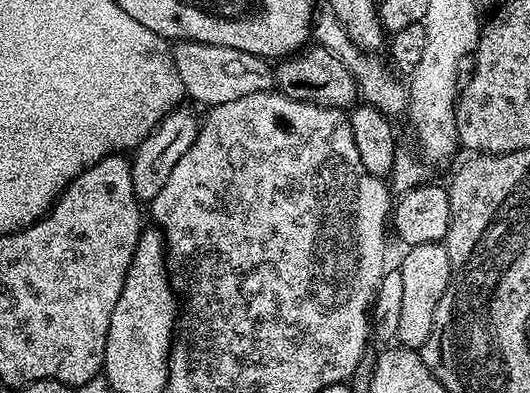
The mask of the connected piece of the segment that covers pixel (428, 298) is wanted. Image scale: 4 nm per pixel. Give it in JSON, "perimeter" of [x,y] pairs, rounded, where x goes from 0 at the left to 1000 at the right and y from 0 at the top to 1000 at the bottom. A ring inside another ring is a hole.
{"perimeter":[[[838,616],[789,621],[768,628],[760,641],[764,644],[762,659],[751,669],[760,720],[758,794],[753,796],[745,868],[757,883],[791,893],[792,883],[804,875],[815,842],[826,763],[834,763],[834,743],[842,743],[842,733],[849,723],[853,700],[849,651]]]}

